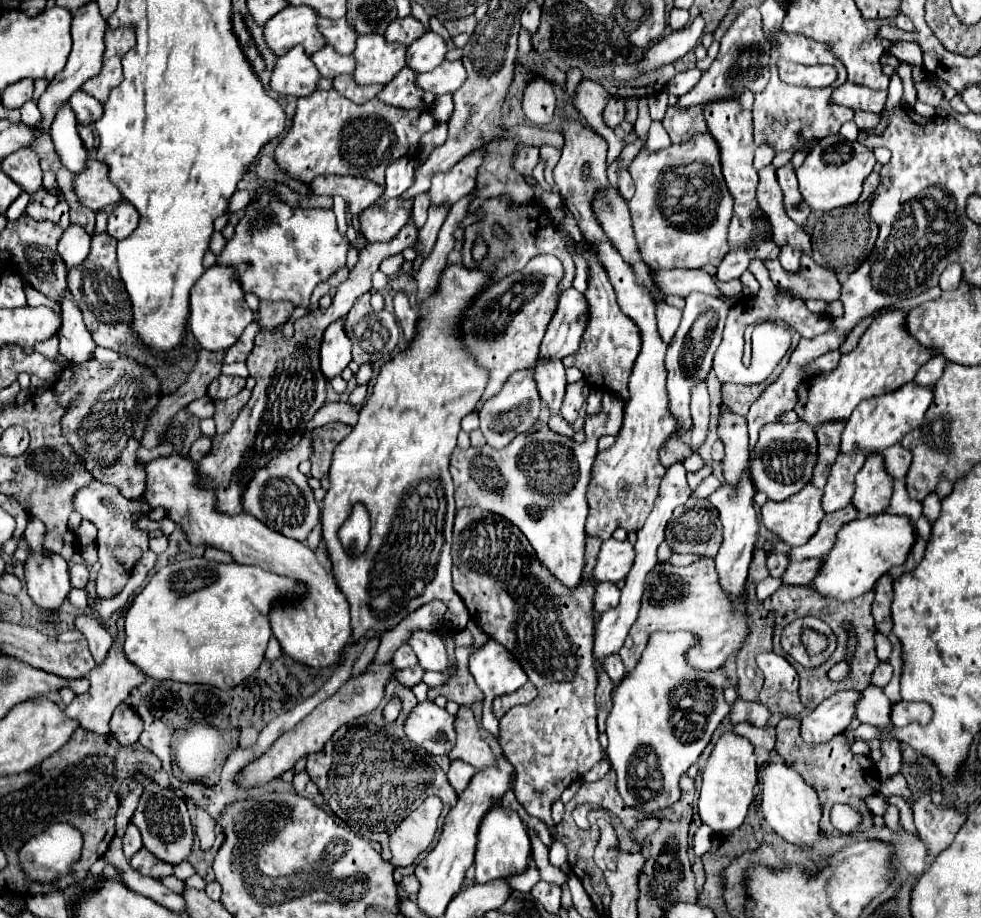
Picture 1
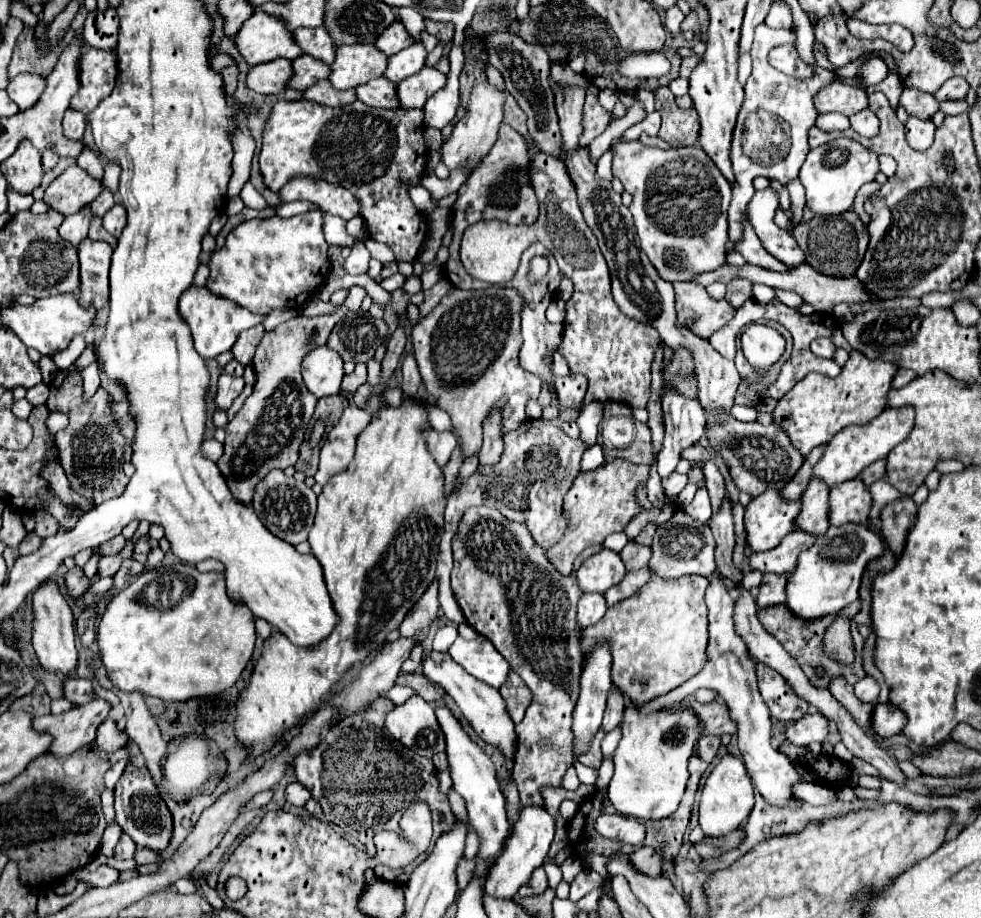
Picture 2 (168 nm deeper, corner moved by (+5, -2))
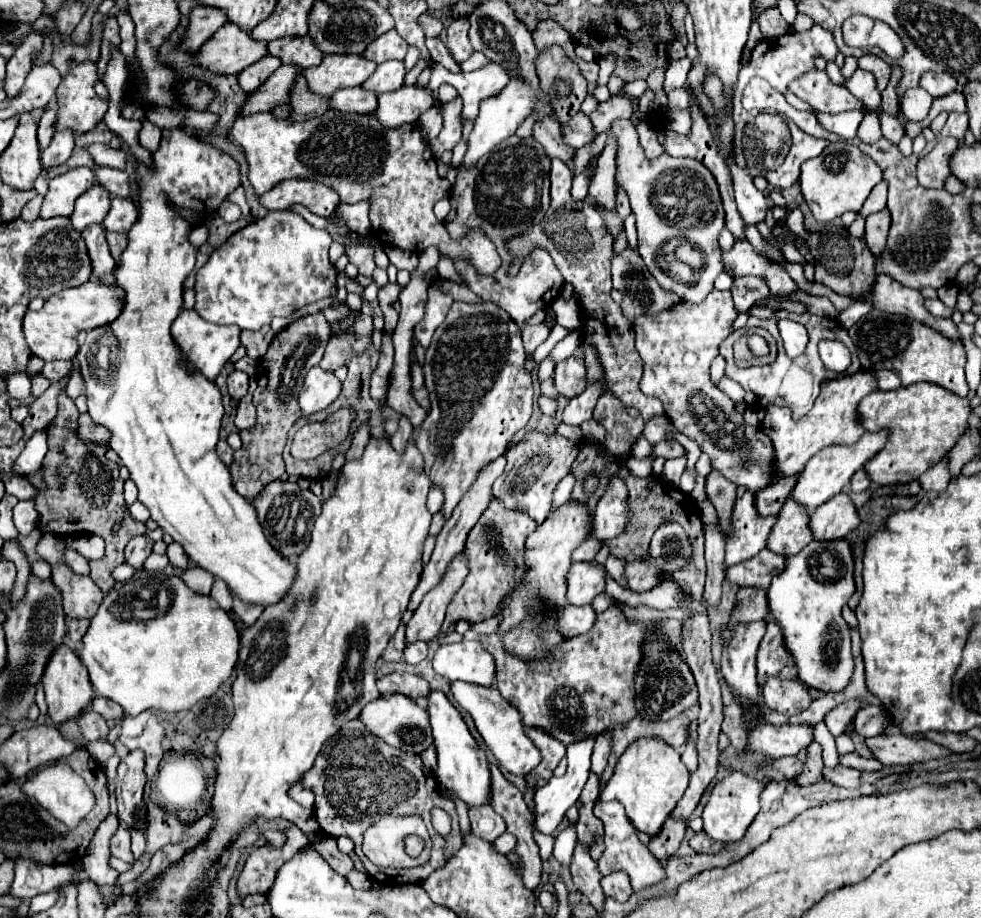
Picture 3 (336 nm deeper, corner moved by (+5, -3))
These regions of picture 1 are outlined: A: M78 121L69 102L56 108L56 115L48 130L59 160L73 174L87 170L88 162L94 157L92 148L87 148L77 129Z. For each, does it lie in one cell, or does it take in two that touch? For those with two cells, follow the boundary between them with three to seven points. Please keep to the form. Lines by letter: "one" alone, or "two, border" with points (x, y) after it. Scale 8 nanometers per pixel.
A: one

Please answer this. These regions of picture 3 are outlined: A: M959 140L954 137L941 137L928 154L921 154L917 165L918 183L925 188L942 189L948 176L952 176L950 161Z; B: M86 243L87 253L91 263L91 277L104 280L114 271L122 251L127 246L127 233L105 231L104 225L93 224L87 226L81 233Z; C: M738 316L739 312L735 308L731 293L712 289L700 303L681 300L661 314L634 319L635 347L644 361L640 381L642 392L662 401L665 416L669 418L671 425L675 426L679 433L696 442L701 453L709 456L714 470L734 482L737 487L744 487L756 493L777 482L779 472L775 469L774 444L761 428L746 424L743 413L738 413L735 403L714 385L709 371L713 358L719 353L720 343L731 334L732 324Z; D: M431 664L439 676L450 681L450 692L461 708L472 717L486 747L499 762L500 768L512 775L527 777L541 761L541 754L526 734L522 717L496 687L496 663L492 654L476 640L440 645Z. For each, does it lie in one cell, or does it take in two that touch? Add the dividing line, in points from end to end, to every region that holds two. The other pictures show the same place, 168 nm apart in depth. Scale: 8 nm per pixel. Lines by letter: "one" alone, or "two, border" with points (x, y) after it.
A: one
B: two, border (105, 231), (105, 242), (111, 255), (117, 262)
C: one
D: two, border (450, 681), (462, 680), (484, 686), (495, 686)

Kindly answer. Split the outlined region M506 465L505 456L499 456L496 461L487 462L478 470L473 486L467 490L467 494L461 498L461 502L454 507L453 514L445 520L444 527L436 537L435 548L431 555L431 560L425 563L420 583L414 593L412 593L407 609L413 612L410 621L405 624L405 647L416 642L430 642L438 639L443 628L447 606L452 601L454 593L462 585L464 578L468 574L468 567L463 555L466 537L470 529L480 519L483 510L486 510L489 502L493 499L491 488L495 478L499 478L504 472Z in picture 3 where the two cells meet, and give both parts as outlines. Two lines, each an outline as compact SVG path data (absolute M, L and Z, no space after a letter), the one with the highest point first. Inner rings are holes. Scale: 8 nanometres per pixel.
M499 456L499 458L496 458L496 461L487 462L482 469L478 470L478 475L473 482L473 486L470 486L470 489L467 490L467 494L461 498L461 502L458 502L458 505L454 507L453 514L445 520L446 523L444 524L444 527L436 537L435 548L432 552L431 560L425 563L420 583L410 597L409 605L407 606L407 609L410 610L410 612L414 613L415 610L417 610L424 596L426 596L426 594L435 586L438 586L438 583L440 583L442 578L446 577L446 571L454 558L463 553L466 537L468 537L470 529L472 529L472 527L475 526L475 523L478 522L478 519L480 519L482 511L486 510L489 502L493 499L491 493L493 482L495 482L495 478L499 478L499 476L503 474L505 465L505 456Z
M461 553L450 563L446 577L424 596L410 621L405 624L405 647L416 642L428 643L438 639L445 621L447 606L467 574L467 563Z

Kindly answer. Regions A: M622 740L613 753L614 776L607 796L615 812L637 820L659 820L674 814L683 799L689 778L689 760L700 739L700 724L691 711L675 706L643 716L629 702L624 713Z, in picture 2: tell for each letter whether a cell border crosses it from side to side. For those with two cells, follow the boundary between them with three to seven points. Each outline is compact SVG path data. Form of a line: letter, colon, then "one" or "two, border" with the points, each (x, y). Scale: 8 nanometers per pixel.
A: one

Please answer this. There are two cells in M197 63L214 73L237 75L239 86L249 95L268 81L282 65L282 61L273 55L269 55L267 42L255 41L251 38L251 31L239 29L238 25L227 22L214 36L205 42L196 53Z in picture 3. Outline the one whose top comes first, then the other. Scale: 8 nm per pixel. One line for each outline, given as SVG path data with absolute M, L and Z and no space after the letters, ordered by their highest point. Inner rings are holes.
M227 22L222 26L214 36L205 42L196 53L197 63L202 65L214 73L238 75L244 68L252 65L252 63L262 60L266 55L269 55L267 50L267 42L255 41L251 38L251 31L239 29L238 25L233 25Z
M266 55L265 58L247 66L237 75L239 86L250 95L251 92L263 86L281 65L282 61L279 61L277 57Z

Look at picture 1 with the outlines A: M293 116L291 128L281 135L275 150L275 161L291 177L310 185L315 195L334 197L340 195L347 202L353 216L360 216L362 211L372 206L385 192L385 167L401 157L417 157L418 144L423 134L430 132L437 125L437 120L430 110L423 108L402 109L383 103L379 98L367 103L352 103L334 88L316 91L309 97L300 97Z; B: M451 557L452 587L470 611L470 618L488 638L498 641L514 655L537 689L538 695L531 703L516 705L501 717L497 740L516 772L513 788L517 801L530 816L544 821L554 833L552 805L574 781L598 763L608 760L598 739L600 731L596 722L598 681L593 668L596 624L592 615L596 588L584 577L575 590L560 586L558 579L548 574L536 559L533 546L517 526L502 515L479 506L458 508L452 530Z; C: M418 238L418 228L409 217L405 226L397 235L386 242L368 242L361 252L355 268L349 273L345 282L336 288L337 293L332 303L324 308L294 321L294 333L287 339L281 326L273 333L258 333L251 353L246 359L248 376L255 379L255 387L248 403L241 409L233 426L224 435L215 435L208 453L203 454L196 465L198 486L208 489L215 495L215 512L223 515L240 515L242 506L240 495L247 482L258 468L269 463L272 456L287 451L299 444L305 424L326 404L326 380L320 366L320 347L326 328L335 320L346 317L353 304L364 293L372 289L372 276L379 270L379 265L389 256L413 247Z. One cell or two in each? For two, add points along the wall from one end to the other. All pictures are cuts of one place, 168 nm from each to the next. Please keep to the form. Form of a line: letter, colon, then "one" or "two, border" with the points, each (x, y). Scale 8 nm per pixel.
A: two, border (310, 184), (316, 177), (324, 174), (361, 175), (383, 184)
B: one
C: one

